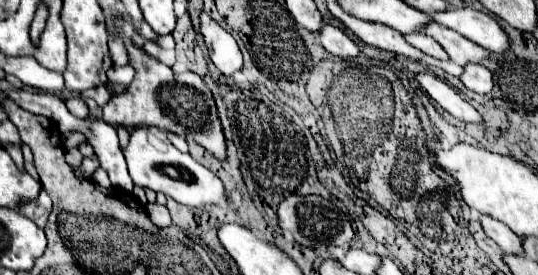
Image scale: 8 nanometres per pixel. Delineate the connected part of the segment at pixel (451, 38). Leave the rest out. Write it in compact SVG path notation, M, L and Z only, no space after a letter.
M425 24L423 28L419 28L421 34L431 36L433 40L437 40L443 50L447 52L449 60L457 62L459 66L465 66L467 62L477 62L477 64L487 64L489 62L489 52L479 48L475 42L463 38L461 34L453 32L451 28L443 28L441 24Z

